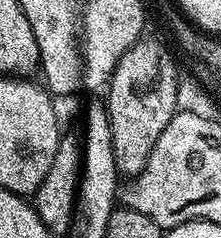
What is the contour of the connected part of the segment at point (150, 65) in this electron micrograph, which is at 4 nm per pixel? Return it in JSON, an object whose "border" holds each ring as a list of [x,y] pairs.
{"border":[[[142,36],[119,60],[107,85],[107,109],[111,124],[111,144],[115,151],[115,168],[122,179],[132,180],[147,164],[155,140],[171,124],[177,106],[177,66],[161,42]]]}

